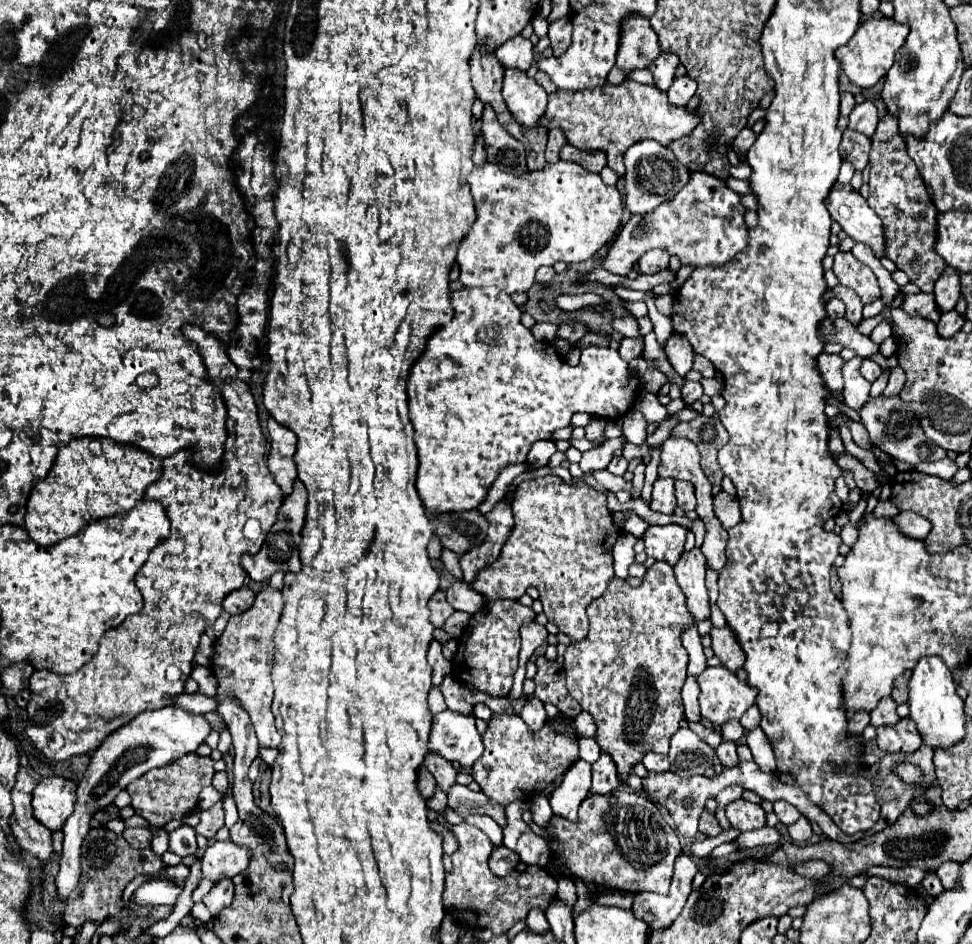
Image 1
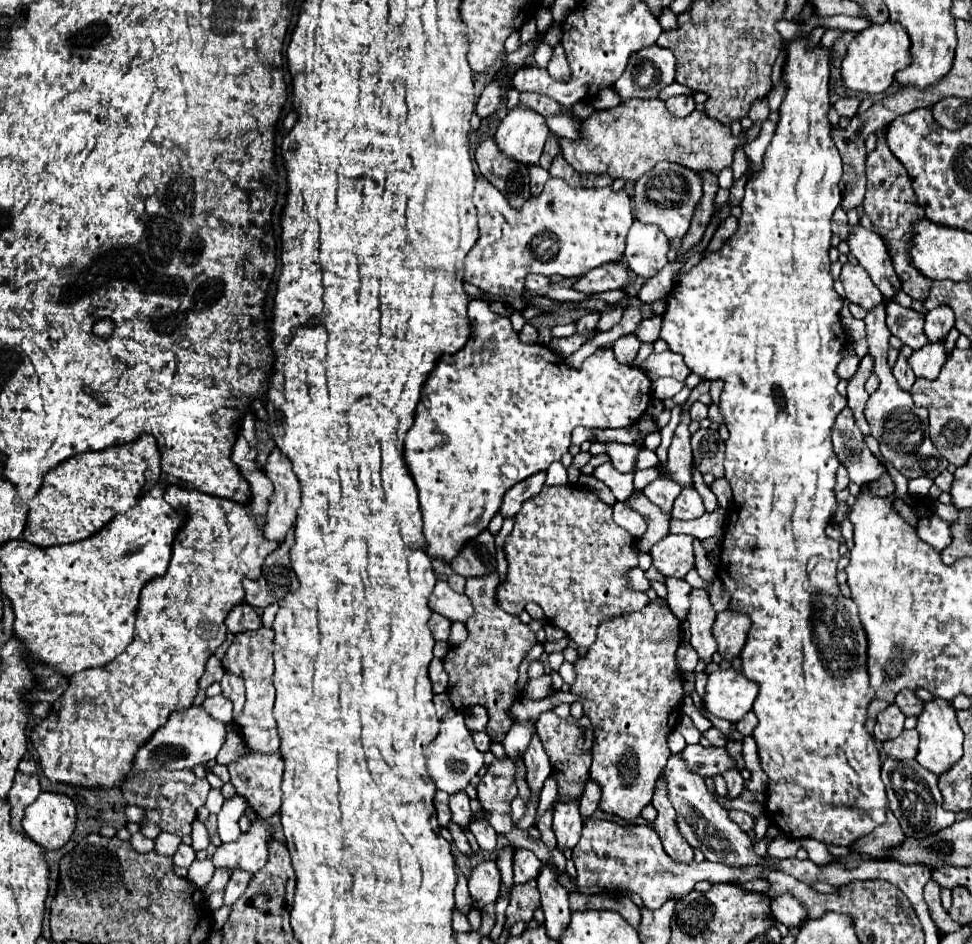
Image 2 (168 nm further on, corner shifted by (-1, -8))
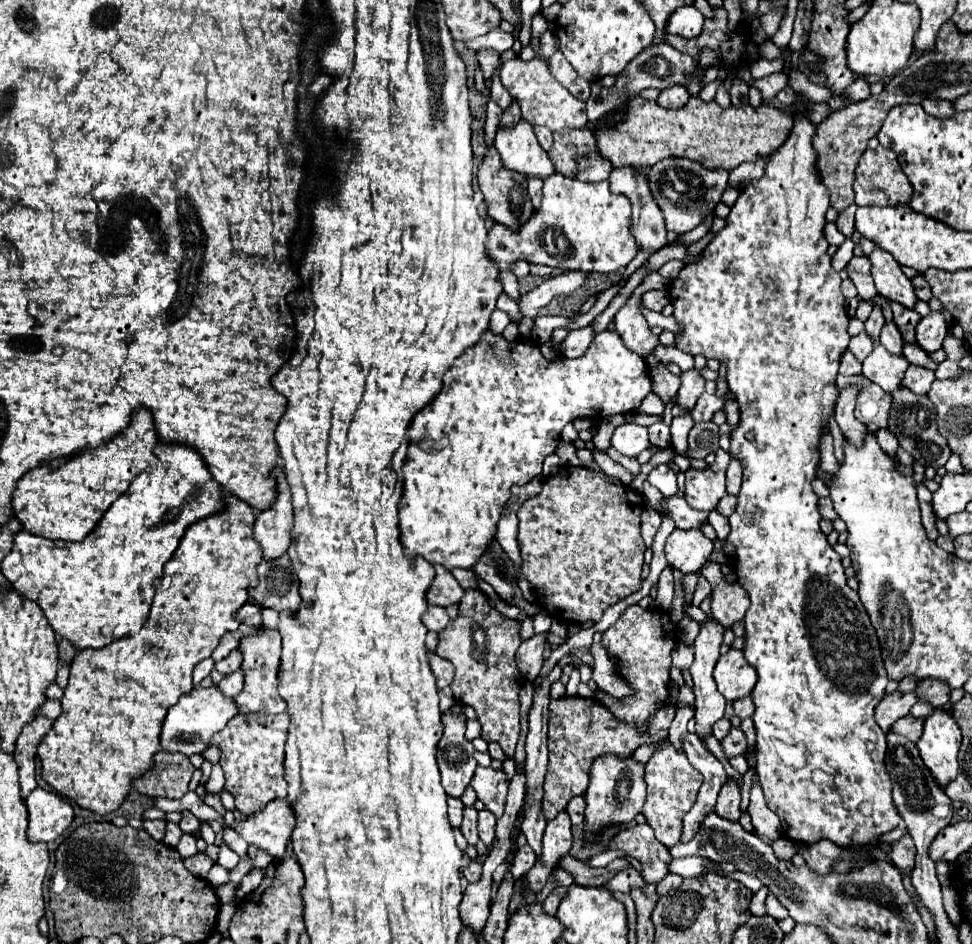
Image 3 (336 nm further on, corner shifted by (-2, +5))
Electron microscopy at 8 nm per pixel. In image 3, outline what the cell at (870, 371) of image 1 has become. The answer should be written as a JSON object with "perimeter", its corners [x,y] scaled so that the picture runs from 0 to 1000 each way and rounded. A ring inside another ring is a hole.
{"perimeter":[[[903,367],[897,371],[897,375],[891,377],[887,383],[887,396],[895,400],[899,407],[909,411],[912,415],[918,415],[928,407],[928,398],[934,390],[934,381],[928,377],[918,377],[912,373],[912,369]]]}

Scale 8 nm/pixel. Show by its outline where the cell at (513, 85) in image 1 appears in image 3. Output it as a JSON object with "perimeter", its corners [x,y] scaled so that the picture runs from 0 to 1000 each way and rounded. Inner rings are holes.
{"perimeter":[[[535,127],[529,136],[514,136],[508,155],[525,180],[558,191],[570,182],[570,174],[549,144],[549,133],[541,131],[541,127]]]}

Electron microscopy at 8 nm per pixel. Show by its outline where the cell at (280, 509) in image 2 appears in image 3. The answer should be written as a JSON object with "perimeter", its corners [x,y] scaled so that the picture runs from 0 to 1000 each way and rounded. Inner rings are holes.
{"perimeter":[[[290,494],[280,498],[284,508],[284,530],[278,538],[270,540],[261,555],[261,570],[272,583],[272,591],[282,593],[290,589],[298,578],[298,568],[302,559],[302,544],[298,534],[298,513],[294,513],[294,502]]]}

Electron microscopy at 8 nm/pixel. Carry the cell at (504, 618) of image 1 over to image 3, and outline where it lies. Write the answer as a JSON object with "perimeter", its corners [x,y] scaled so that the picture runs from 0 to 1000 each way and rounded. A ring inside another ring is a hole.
{"perimeter":[[[484,623],[473,638],[473,653],[453,669],[449,686],[451,695],[467,703],[467,720],[463,725],[467,739],[490,752],[496,767],[496,782],[500,786],[512,786],[521,801],[529,801],[535,780],[533,733],[539,725],[539,716],[531,703],[531,689],[535,682],[535,661],[504,642],[496,625]]]}

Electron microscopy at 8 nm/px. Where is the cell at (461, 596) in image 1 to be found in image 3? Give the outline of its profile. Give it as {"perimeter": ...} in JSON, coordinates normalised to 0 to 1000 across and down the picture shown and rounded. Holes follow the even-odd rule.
{"perimeter":[[[447,600],[449,602],[449,612],[440,625],[440,638],[449,640],[449,642],[465,642],[465,640],[473,640],[475,631],[477,631],[477,623],[469,617],[469,612],[463,608],[463,604],[455,602],[455,600]]]}

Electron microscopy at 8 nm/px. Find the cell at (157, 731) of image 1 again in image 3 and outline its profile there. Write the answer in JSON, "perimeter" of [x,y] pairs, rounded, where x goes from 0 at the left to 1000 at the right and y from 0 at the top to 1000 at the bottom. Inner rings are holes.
{"perimeter":[[[202,727],[195,735],[189,735],[183,746],[175,748],[167,778],[165,778],[165,792],[171,797],[185,797],[189,801],[198,801],[204,797],[210,797],[216,788],[216,782],[226,775],[237,761],[245,756],[241,739],[230,737],[224,729],[206,729]]]}

